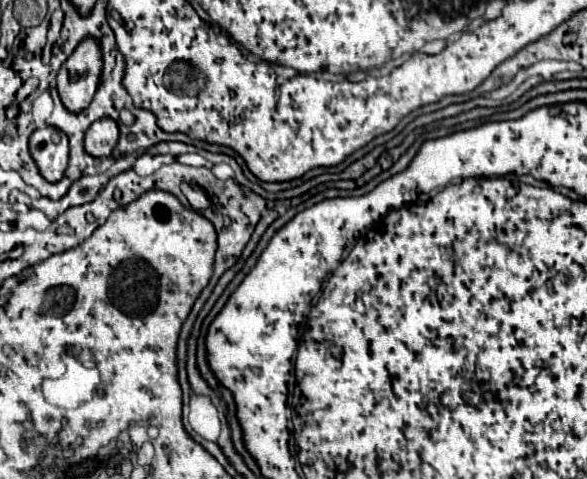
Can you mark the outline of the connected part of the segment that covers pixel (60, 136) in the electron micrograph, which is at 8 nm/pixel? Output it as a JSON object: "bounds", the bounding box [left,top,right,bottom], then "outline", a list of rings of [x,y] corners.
{"bounds":[29,126,69,182],"outline":[[[53,126],[35,130],[29,138],[29,152],[47,182],[59,182],[63,178],[69,158],[69,140],[61,130]]]}

